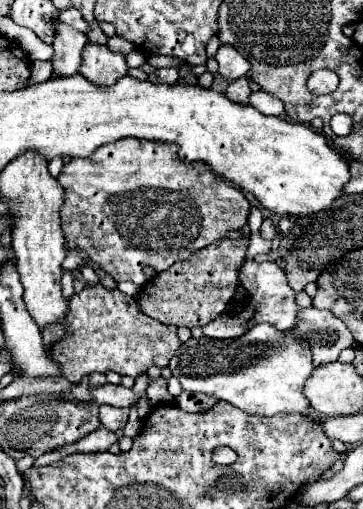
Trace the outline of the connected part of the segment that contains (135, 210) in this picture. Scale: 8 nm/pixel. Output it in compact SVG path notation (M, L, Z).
M120 139L102 145L88 159L70 159L60 171L60 185L64 187L60 217L66 247L82 249L90 263L98 263L116 281L132 281L140 287L146 283L142 273L146 265L160 273L184 261L194 251L222 239L226 231L240 231L248 223L250 203L244 193L228 185L228 181L218 177L206 163L180 161L176 143Z

